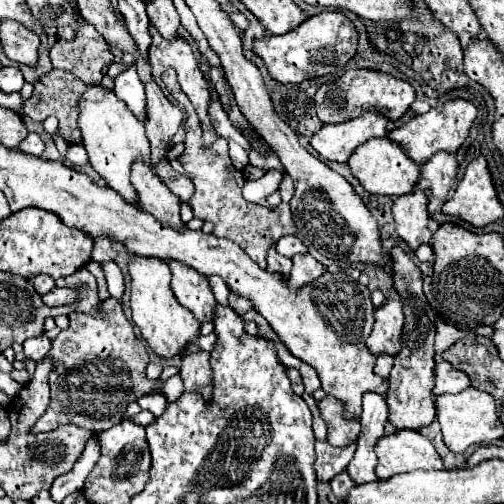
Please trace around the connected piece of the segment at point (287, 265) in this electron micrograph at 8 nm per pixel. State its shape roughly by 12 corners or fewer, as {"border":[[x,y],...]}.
{"border":[[275,247],[267,255],[267,271],[287,279],[291,259],[279,255]]}

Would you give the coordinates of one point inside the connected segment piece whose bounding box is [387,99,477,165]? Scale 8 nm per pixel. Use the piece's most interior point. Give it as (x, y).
(444, 128)

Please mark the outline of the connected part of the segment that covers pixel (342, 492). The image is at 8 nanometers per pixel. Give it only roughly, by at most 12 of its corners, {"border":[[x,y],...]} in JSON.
{"border":[[347,471],[329,481],[333,495],[343,499],[355,483]]}

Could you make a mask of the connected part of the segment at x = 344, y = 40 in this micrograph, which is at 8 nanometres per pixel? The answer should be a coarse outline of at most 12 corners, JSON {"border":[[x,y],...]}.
{"border":[[339,11],[253,43],[271,79],[343,71],[357,29]]}

